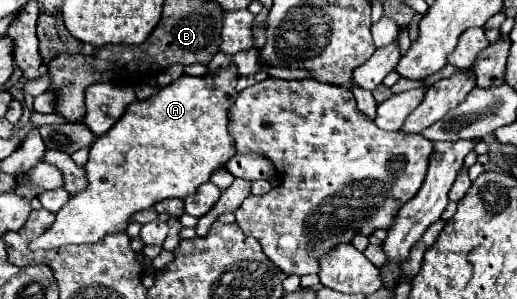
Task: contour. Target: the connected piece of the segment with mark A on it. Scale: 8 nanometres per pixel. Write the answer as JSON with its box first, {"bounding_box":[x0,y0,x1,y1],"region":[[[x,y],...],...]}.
{"bounding_box":[31,64,239,250],"region":[[[235,64],[219,68],[217,72],[207,72],[205,76],[183,74],[157,94],[147,100],[137,100],[127,106],[123,118],[91,146],[89,160],[85,164],[89,186],[71,196],[71,200],[57,212],[53,226],[31,242],[31,248],[49,250],[65,244],[93,244],[105,234],[121,230],[127,226],[133,212],[151,208],[163,198],[187,198],[197,192],[197,188],[211,180],[213,172],[221,170],[235,154],[235,140],[229,134],[229,108],[237,100],[237,80],[239,72]]]}

